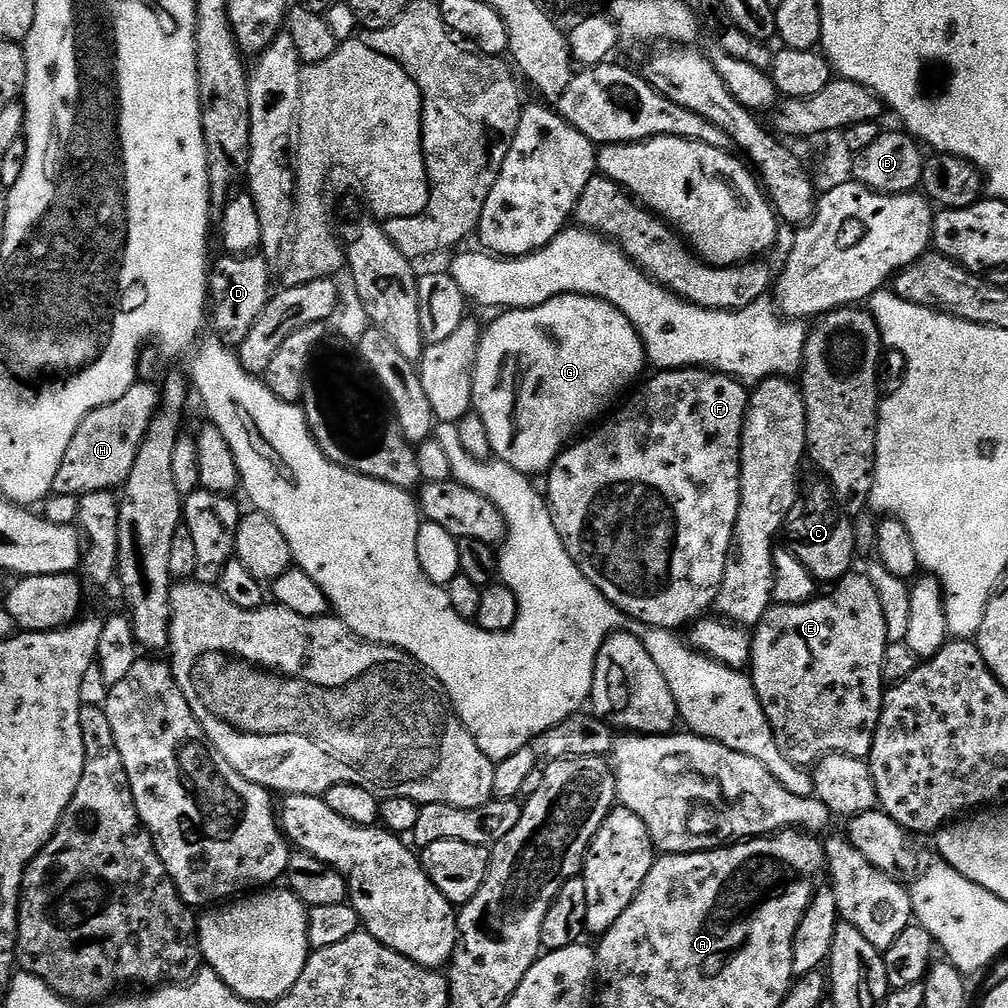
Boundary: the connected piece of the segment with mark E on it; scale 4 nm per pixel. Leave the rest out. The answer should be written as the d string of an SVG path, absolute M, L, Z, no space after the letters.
M859 570L843 576L833 588L836 589L829 596L820 594L805 604L776 604L768 609L751 633L750 675L758 702L762 702L778 750L805 770L832 752L859 760L868 757L884 705L886 681L882 662L890 641L878 590L874 590L874 582Z

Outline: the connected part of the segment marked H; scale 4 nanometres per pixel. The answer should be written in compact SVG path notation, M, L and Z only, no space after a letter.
M137 382L118 398L118 402L110 402L91 412L82 426L78 426L74 438L70 438L70 446L66 446L66 458L62 458L62 466L58 466L52 492L79 498L91 492L110 492L123 486L130 470L134 470L134 458L138 458L140 444L159 406L160 388Z

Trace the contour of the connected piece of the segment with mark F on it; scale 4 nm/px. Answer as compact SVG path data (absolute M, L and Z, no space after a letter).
M674 368L657 371L655 375L653 380L646 381L640 389L637 387L599 425L601 428L597 432L589 431L561 452L546 473L546 499L548 509L552 511L554 526L562 542L568 547L568 553L572 555L582 574L586 574L589 582L613 606L619 608L625 617L631 618L635 623L647 624L650 628L680 630L680 627L683 629L697 618L703 617L707 613L704 611L715 605L716 591L720 588L730 559L740 509L740 443L744 433L744 419L748 413L750 392L735 376L725 376L723 372L714 372L707 368Z

